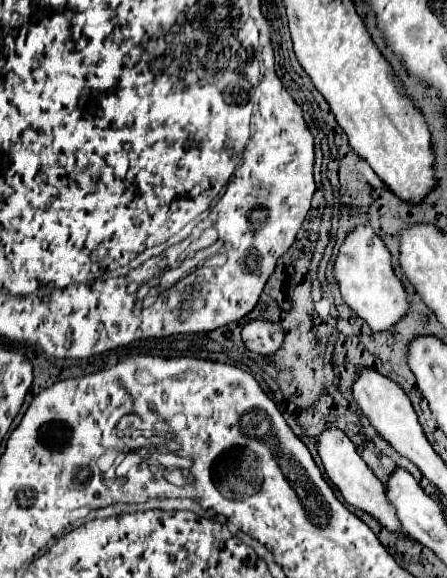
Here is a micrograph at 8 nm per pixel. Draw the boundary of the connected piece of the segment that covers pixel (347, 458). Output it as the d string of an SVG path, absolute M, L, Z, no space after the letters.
M332 428L332 430L326 430L320 440L318 440L318 454L322 458L322 464L326 468L326 474L328 478L338 486L342 498L370 514L372 518L376 518L388 532L392 534L398 534L398 536L408 536L404 532L404 528L400 526L400 520L396 518L396 510L392 510L392 502L388 502L388 496L386 496L386 490L384 490L384 484L374 476L374 472L366 466L366 462L360 458L360 454L356 452L354 444L348 440L348 436L344 436L344 432L340 432L338 428Z

